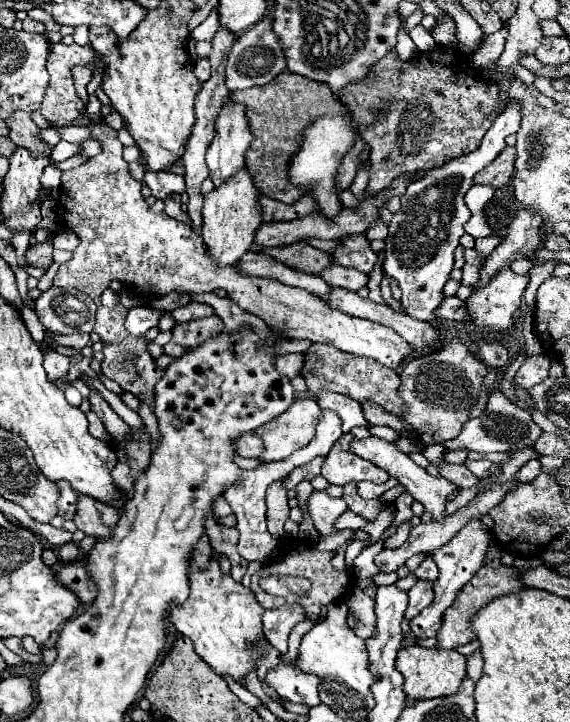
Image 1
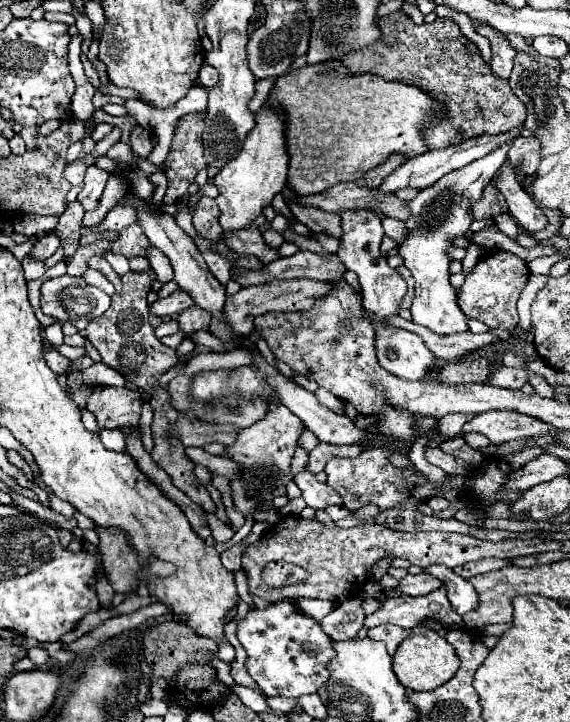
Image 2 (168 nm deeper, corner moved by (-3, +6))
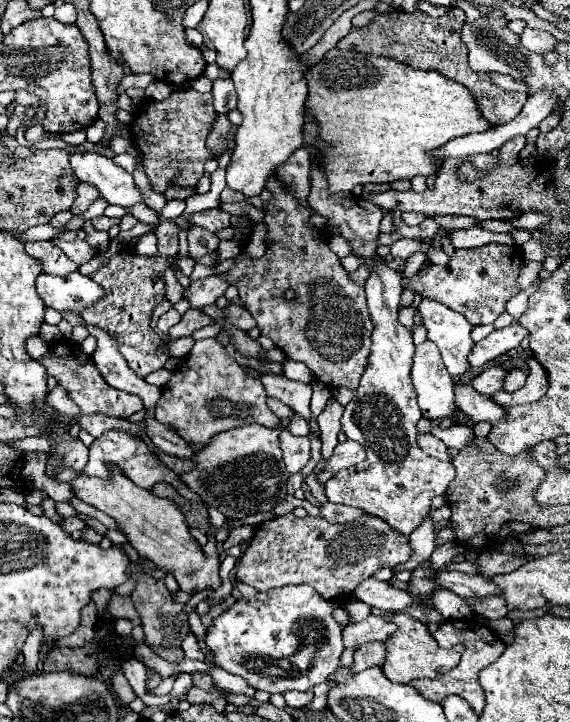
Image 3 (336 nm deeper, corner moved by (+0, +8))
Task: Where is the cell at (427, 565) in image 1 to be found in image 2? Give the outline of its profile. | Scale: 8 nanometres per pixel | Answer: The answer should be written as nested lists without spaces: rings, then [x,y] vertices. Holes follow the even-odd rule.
[[[429,566],[429,568],[425,568],[425,572],[433,574],[435,578],[445,582],[447,598],[457,614],[463,616],[469,610],[477,608],[477,590],[473,590],[473,586],[465,578],[457,576],[453,570],[449,570],[445,566]]]

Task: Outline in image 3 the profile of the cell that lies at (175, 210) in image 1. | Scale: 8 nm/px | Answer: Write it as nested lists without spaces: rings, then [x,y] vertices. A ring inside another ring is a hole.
[[[192,88],[174,90],[162,102],[144,102],[130,128],[134,142],[142,152],[144,172],[156,192],[162,194],[170,186],[196,186],[204,174],[204,162],[210,158],[210,152],[206,150],[206,132],[210,132],[214,116],[212,94],[200,94]]]

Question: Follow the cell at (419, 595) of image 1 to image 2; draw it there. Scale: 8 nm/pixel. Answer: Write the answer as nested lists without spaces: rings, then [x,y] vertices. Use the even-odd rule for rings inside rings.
[[[439,588],[427,596],[403,596],[395,600],[385,600],[375,614],[369,614],[363,622],[367,628],[379,624],[395,624],[401,628],[413,628],[427,618],[435,618],[447,630],[459,630],[463,626],[461,616],[449,606],[445,588]]]

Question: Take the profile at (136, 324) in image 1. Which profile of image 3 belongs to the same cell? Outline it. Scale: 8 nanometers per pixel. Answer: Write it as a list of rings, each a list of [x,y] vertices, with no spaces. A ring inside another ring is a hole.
[[[220,274],[192,280],[190,286],[184,290],[184,300],[190,302],[190,308],[204,308],[208,304],[214,304],[214,300],[218,300],[220,296],[224,296],[228,286],[230,284]]]

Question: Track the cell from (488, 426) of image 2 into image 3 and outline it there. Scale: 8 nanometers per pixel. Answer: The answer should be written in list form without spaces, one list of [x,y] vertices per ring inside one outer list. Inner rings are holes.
[[[456,386],[456,406],[464,412],[464,416],[470,422],[488,422],[496,424],[500,420],[506,420],[506,410],[498,404],[494,404],[488,396],[478,394],[472,386]]]

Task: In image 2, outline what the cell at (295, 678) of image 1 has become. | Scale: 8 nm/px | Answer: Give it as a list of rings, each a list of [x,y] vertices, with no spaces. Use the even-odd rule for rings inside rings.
[[[281,598],[279,602],[271,604],[265,610],[249,610],[243,620],[237,622],[237,640],[247,652],[247,672],[257,682],[257,686],[267,696],[287,696],[287,698],[299,698],[303,694],[315,694],[321,684],[329,678],[329,662],[333,660],[333,640],[329,634],[323,632],[321,624],[309,616],[305,616],[297,606],[293,598]]]

